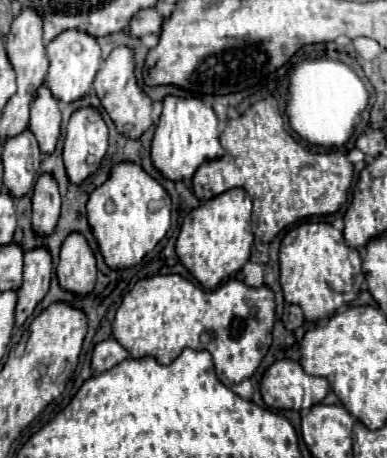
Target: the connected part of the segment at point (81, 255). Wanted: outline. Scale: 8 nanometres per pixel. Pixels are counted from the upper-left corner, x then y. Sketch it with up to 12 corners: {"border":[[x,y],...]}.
{"border":[[84,235],[62,245],[58,283],[88,295],[96,281],[96,259]]}

